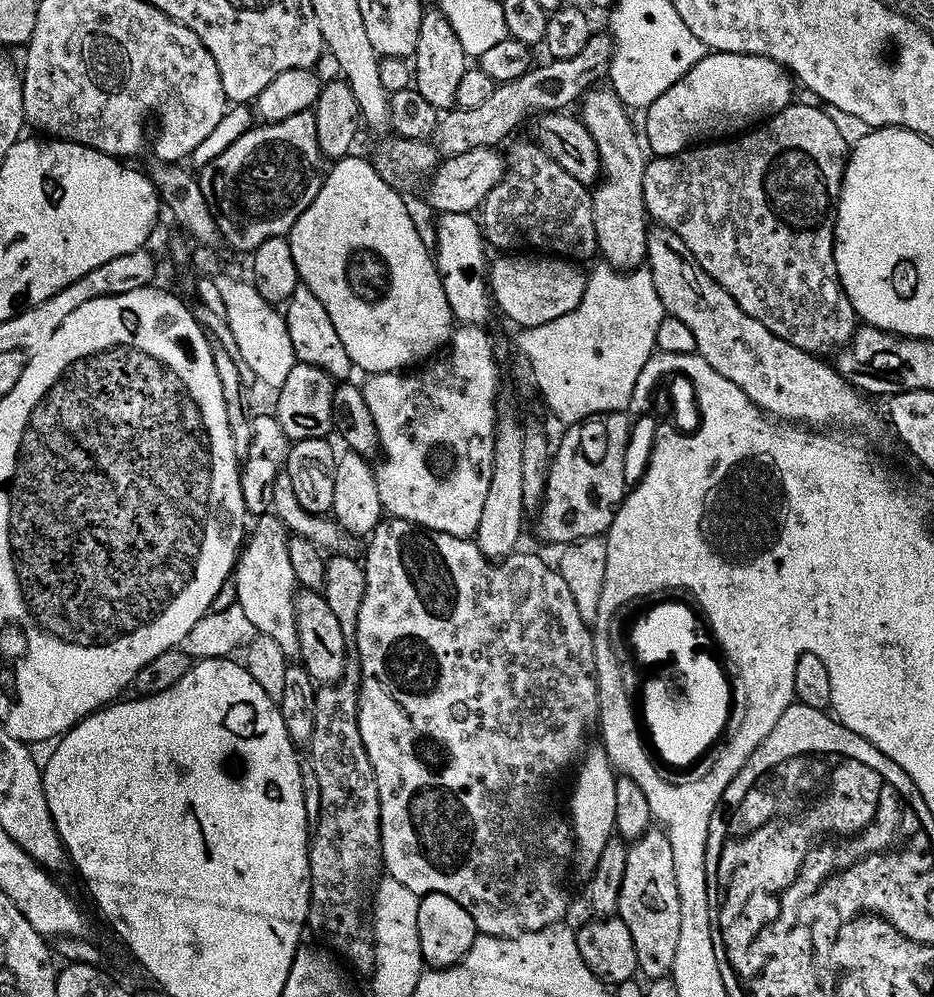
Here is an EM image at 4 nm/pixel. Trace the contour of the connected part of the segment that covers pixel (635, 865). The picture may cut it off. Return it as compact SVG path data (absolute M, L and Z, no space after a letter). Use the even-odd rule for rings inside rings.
M652 826L647 832L631 841L628 849L628 857L626 858L625 874L622 879L621 893L618 894L617 913L622 922L626 922L626 930L630 930L630 938L634 938L634 954L636 955L636 966L641 977L648 976L649 981L657 980L663 976L668 976L674 966L674 954L678 950L678 922L680 915L678 914L678 882L674 882L674 850L670 850L670 842L668 835L664 829L659 826Z

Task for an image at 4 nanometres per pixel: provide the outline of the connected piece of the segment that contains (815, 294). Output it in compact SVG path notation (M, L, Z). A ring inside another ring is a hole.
M793 102L776 116L769 116L759 126L735 138L725 138L719 142L705 142L673 156L657 156L649 159L644 166L642 190L644 191L644 211L659 227L669 228L678 238L682 238L684 251L696 261L700 269L710 274L710 278L714 278L714 282L718 282L718 286L722 286L722 290L726 290L726 294L730 294L730 298L734 298L734 302L738 302L743 312L750 314L750 318L756 318L758 322L762 322L762 326L766 326L770 334L798 346L802 351L825 354L824 352L831 353L849 344L858 327L856 311L850 298L844 292L834 258L836 203L840 200L840 187L844 181L844 166L848 162L850 145L842 138L836 120L828 117L829 113L823 107L812 104Z

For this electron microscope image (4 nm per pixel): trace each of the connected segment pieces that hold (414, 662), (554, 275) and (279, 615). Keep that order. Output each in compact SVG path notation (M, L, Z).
M395 518L377 524L376 531L367 537L366 543L368 553L362 556L364 593L362 604L358 606L354 633L354 656L360 659L360 693L356 696L354 715L378 786L383 871L398 878L402 886L414 890L418 897L437 892L446 894L446 898L454 898L454 902L474 918L476 931L482 936L521 936L524 932L537 932L561 923L568 912L568 892L560 879L564 876L563 864L573 859L574 837L569 821L548 809L544 791L548 788L547 780L554 779L563 768L573 767L582 752L580 743L584 740L584 731L597 723L600 710L598 660L589 621L578 614L566 578L532 552L517 550L511 556L493 562L482 554L475 539L431 532L428 528Z
M504 254L499 257L501 260L491 261L487 269L488 287L491 299L495 307L500 308L513 320L520 324L521 329L542 326L554 318L562 318L562 314L570 314L578 302L582 302L584 293L585 273L579 272L575 263L569 262L564 258L557 258L551 254Z
M265 514L255 521L256 529L247 533L242 547L236 558L234 569L234 584L236 580L235 603L240 605L240 609L250 618L250 622L255 626L257 633L266 638L270 638L282 650L285 658L299 657L298 634L296 623L294 622L294 606L292 600L296 597L298 585L294 578L294 570L290 566L290 554L288 553L288 537L286 529L280 523L278 517Z

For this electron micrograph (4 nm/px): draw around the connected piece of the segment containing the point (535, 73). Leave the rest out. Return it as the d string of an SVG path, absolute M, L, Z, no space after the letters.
M576 54L568 59L551 59L548 64L538 68L531 67L524 75L512 81L499 83L493 87L491 95L483 104L470 108L457 107L449 111L437 121L430 141L437 155L445 160L468 153L470 149L497 147L522 120L532 115L535 117L545 112L567 109L568 104L574 104L584 92L595 85L596 80L584 76L580 69L580 63L585 60L585 54Z

